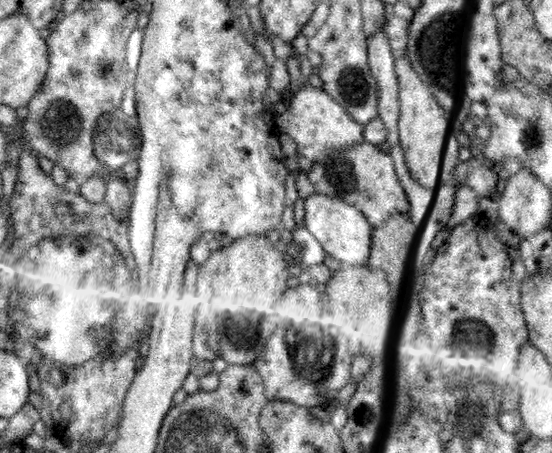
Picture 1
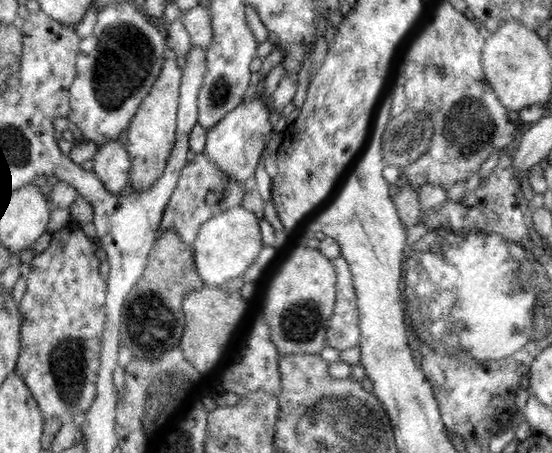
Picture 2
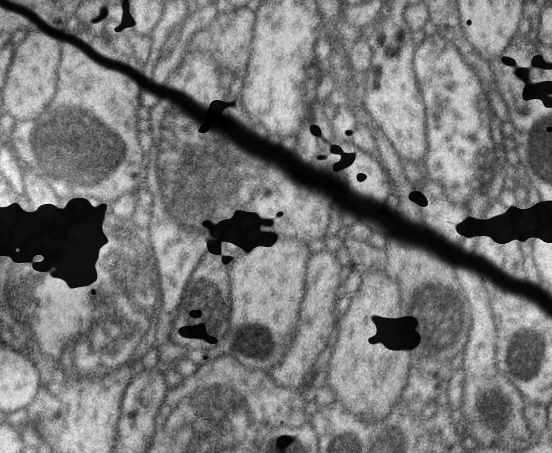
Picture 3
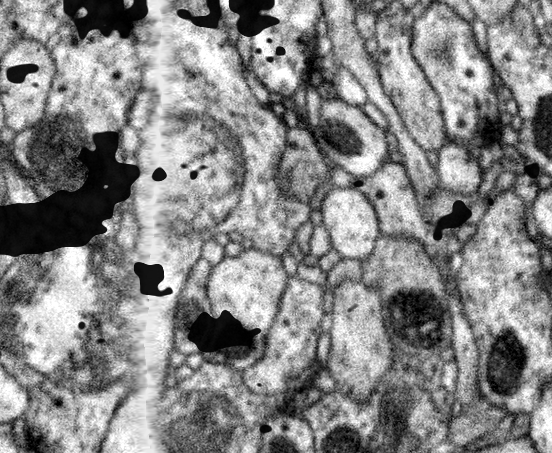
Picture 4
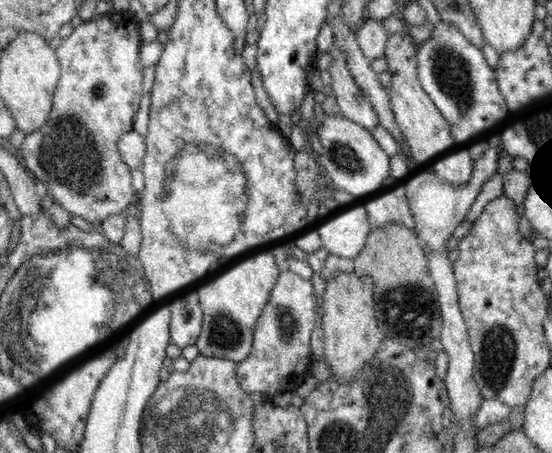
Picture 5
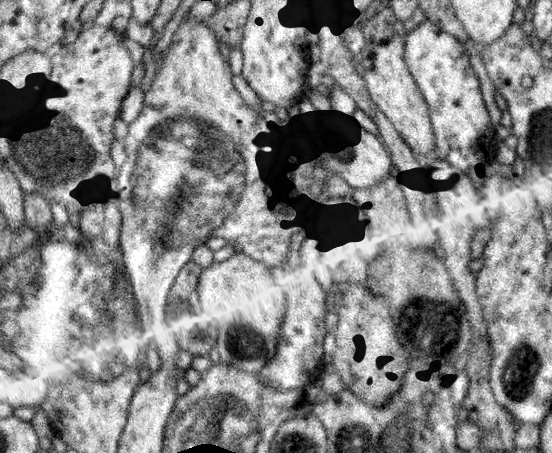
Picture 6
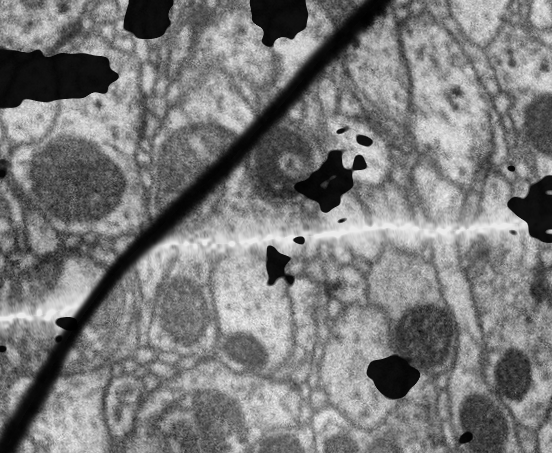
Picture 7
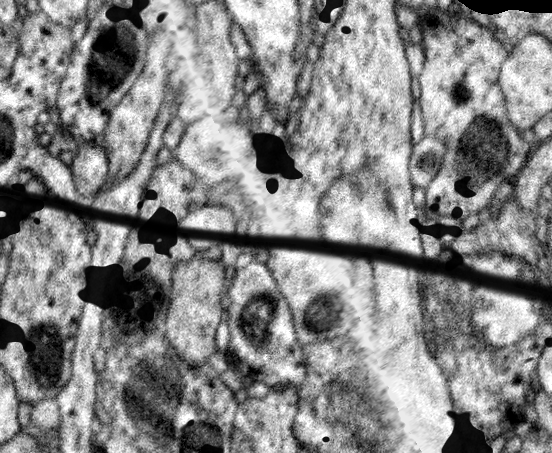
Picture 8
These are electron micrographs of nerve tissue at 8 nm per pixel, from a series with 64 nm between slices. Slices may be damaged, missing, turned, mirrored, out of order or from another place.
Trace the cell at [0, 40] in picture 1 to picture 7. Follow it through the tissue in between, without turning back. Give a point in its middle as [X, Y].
[28, 112]

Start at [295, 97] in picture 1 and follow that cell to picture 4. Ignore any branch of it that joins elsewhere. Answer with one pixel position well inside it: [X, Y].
[348, 138]

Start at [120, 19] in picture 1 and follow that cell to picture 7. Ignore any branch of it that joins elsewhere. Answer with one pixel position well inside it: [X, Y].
[84, 177]

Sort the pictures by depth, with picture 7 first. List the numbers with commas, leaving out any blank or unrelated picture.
7, 3, 6, 4, 5, 8, 2, 1

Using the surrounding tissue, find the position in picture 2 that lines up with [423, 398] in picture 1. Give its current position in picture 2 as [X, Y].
[131, 417]

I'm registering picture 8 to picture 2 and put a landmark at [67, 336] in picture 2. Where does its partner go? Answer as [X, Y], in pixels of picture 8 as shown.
[49, 315]

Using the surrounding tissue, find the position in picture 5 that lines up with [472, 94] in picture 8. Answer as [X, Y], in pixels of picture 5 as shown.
[85, 90]

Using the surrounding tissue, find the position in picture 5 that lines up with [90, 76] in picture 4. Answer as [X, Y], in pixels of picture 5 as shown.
[96, 78]

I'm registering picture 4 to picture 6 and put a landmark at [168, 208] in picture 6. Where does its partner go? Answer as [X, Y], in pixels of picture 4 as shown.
[177, 202]

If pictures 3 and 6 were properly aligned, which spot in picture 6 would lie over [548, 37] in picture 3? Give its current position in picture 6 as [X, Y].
[546, 31]

